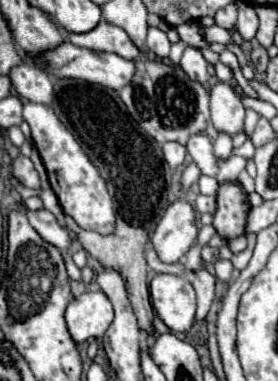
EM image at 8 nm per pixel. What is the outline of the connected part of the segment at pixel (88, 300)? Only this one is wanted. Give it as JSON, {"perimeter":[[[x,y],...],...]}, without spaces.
{"perimeter":[[[100,290],[82,292],[72,298],[66,308],[66,324],[74,342],[86,342],[88,338],[100,338],[114,320],[114,310],[108,296]]]}

